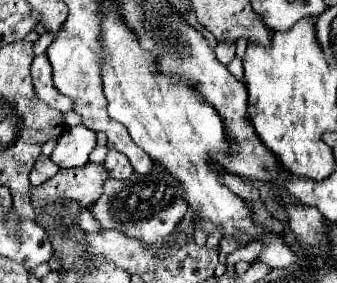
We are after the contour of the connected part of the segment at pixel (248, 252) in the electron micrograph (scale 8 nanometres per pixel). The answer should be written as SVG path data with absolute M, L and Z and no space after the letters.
M252 242L252 244L248 244L248 246L244 246L244 248L238 248L238 250L234 250L232 254L228 254L226 264L238 264L240 260L252 262L256 254L260 254L260 244L254 244L254 242Z

